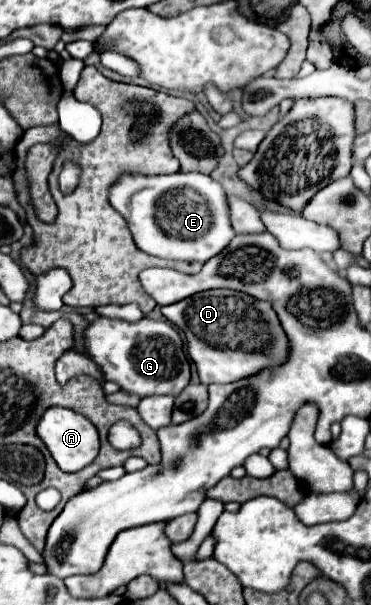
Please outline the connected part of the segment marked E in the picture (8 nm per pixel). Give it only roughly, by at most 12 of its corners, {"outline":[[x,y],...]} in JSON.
{"outline":[[124,172],[110,204],[136,246],[204,264],[234,238],[206,174]]}

